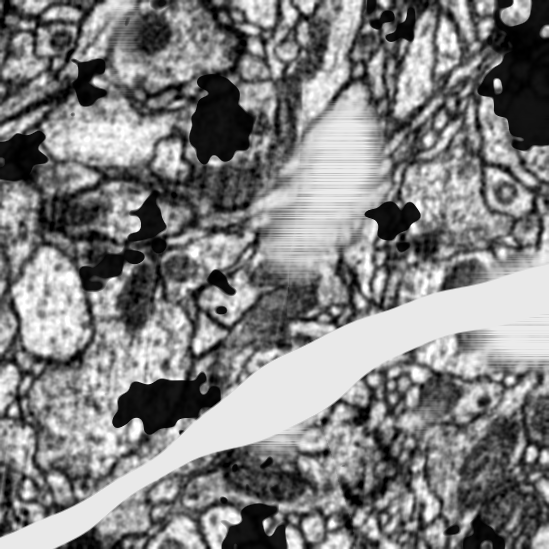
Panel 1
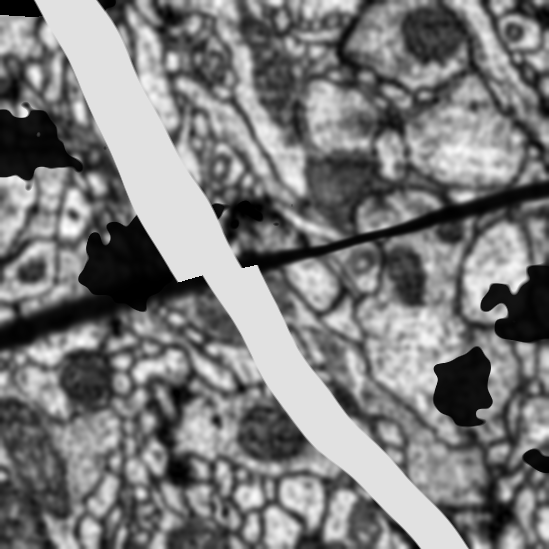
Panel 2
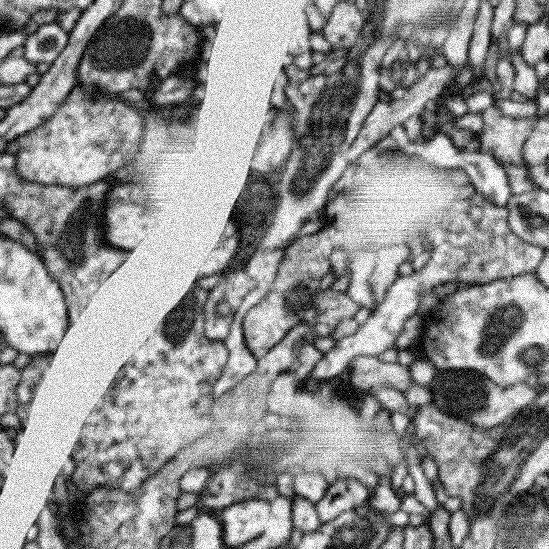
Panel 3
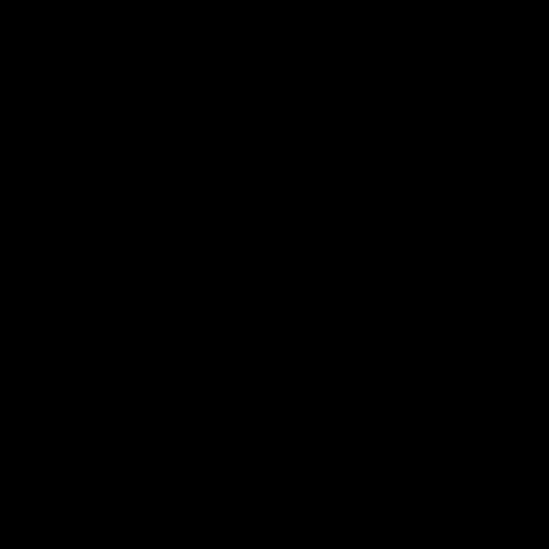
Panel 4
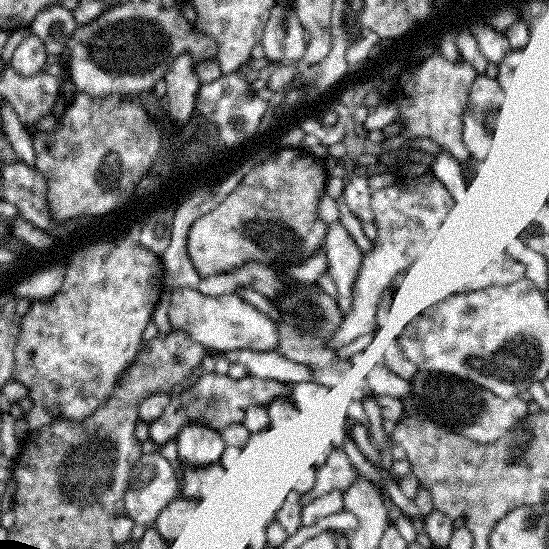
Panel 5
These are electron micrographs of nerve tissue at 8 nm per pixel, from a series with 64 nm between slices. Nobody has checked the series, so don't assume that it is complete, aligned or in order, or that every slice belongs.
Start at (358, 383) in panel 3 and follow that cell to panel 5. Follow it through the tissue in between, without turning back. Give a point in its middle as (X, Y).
(381, 379)

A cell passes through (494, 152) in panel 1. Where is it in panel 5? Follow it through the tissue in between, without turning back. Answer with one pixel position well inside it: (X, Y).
(432, 99)

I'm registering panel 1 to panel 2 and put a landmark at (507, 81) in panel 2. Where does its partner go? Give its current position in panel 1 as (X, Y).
(64, 80)

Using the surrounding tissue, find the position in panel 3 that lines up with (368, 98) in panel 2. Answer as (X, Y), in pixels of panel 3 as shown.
(179, 99)

